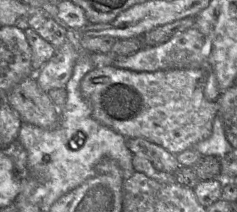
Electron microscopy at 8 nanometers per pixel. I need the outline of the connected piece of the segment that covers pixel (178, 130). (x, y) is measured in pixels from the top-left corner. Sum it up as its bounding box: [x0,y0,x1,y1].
[80,66,219,155]

